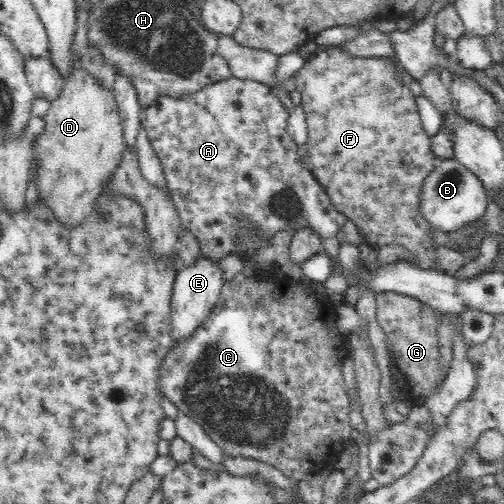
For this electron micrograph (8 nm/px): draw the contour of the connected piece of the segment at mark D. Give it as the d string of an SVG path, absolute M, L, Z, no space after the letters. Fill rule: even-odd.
M80 64L65 77L63 90L46 112L45 130L36 142L40 195L68 225L91 212L101 186L114 174L124 154L124 125L113 89Z

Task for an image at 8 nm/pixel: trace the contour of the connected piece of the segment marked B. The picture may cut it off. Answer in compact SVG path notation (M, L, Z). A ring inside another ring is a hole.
M435 158L432 172L421 182L417 198L417 210L423 222L432 231L452 232L480 216L485 209L485 188L473 172L464 168L456 159Z

